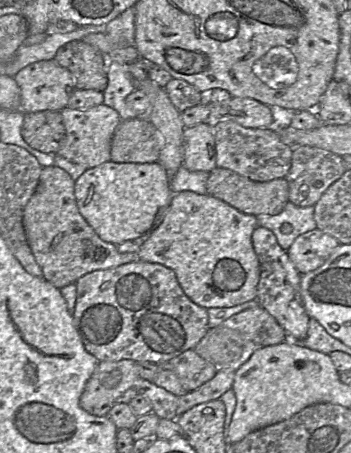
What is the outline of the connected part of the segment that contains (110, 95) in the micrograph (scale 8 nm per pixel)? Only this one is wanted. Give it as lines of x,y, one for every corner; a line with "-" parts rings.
108,61
107,86
102,92
103,104
114,109
121,120
136,117
136,114
126,106
126,97
136,89
136,81
127,66

